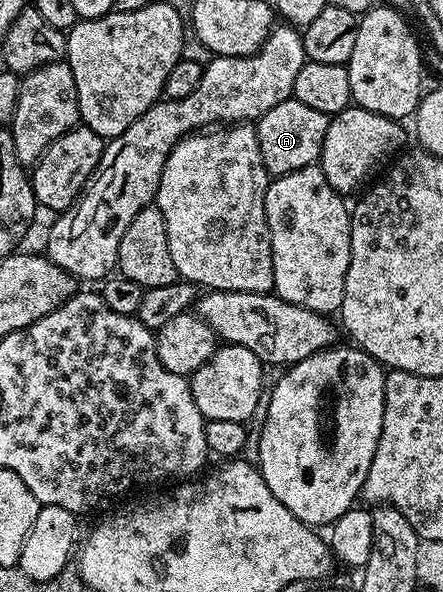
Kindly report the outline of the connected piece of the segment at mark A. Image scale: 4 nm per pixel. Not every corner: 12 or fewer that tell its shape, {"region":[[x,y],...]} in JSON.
{"region":[[294,99],[255,125],[268,174],[316,164],[330,122]]}

